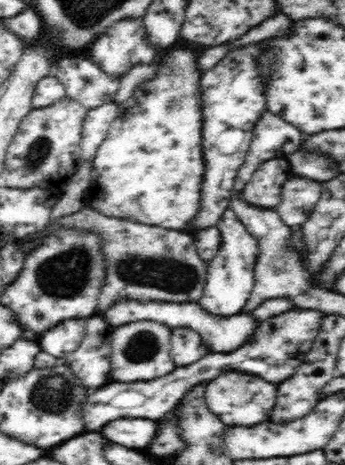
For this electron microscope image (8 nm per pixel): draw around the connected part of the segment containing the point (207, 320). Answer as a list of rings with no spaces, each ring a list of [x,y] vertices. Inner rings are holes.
[[[138,300],[116,301],[107,309],[104,309],[101,315],[113,328],[138,321],[159,322],[170,328],[190,328],[203,338],[204,344],[208,346],[208,349],[212,353],[229,353],[239,349],[260,324],[251,312],[240,312],[229,317],[220,317],[200,308],[198,302],[181,303],[176,300],[146,302]]]

